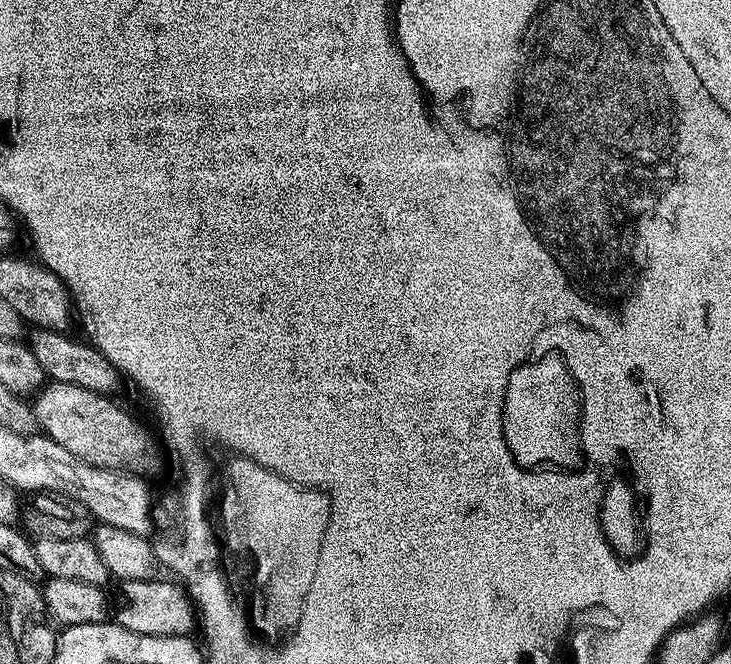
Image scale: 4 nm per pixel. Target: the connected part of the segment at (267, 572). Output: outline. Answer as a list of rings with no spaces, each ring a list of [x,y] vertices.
[[[236,454],[227,461],[228,463],[228,488],[224,488],[224,536],[228,536],[228,548],[236,552],[236,560],[244,560],[248,568],[252,568],[252,588],[256,588],[256,600],[252,600],[252,616],[256,616],[256,624],[268,632],[268,641],[272,642],[291,633],[298,626],[300,615],[306,610],[306,594],[314,582],[314,574],[318,570],[318,554],[322,550],[322,538],[328,529],[330,514],[332,513],[332,501],[327,491],[316,486],[301,486],[293,484],[291,480],[284,480],[277,472],[271,472],[269,468],[263,468],[258,462],[250,458]]]

